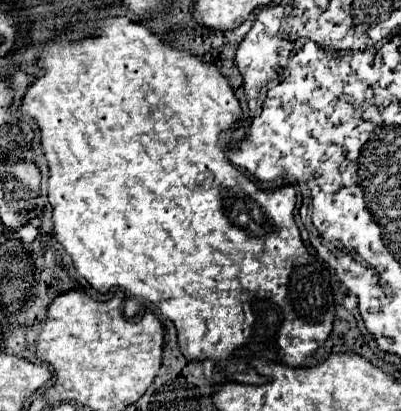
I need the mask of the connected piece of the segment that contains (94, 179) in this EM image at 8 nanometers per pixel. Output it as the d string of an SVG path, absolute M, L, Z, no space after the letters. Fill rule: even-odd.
M107 17L101 21L103 29L95 29L95 37L83 41L59 41L49 43L41 49L39 67L43 75L27 89L21 111L31 115L39 129L41 129L41 145L45 157L49 161L49 203L53 205L53 223L57 241L65 247L71 255L73 265L81 277L85 277L93 289L101 293L109 293L111 289L123 289L133 297L143 297L147 303L155 307L163 307L161 303L167 301L167 319L173 321L177 329L179 349L189 361L213 361L217 367L223 369L225 377L235 383L245 385L259 385L265 383L265 377L259 375L247 359L241 359L241 349L253 339L253 325L257 321L257 313L253 309L253 301L271 301L277 297L277 309L281 313L281 323L277 329L275 351L277 361L287 365L307 365L307 357L313 355L323 343L329 339L335 321L335 299L331 289L331 277L327 267L309 255L305 249L299 229L293 219L295 209L295 189L293 187L279 187L275 193L265 191L255 181L243 175L219 147L219 135L223 131L231 131L241 127L243 111L239 101L235 99L227 79L213 67L197 57L189 55L183 49L175 49L173 45L161 41L157 35L149 31L143 23L131 23L127 17ZM299 275L299 293L293 293Z

